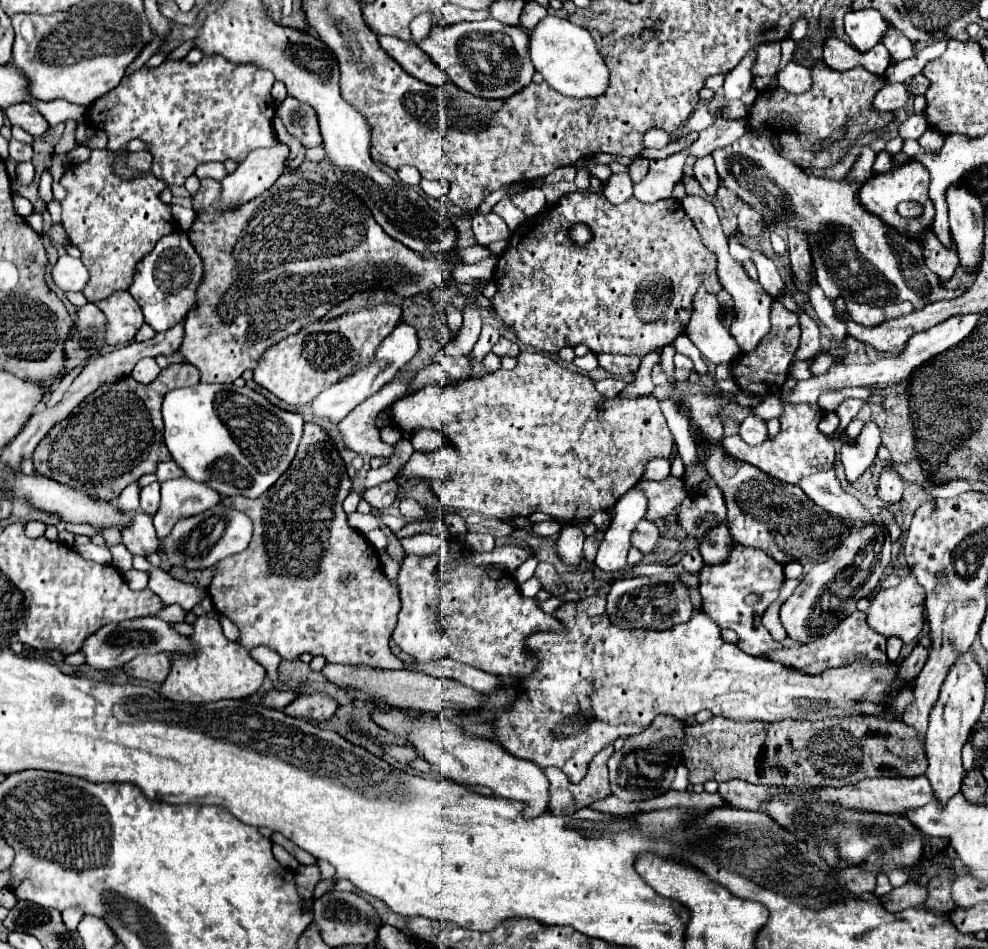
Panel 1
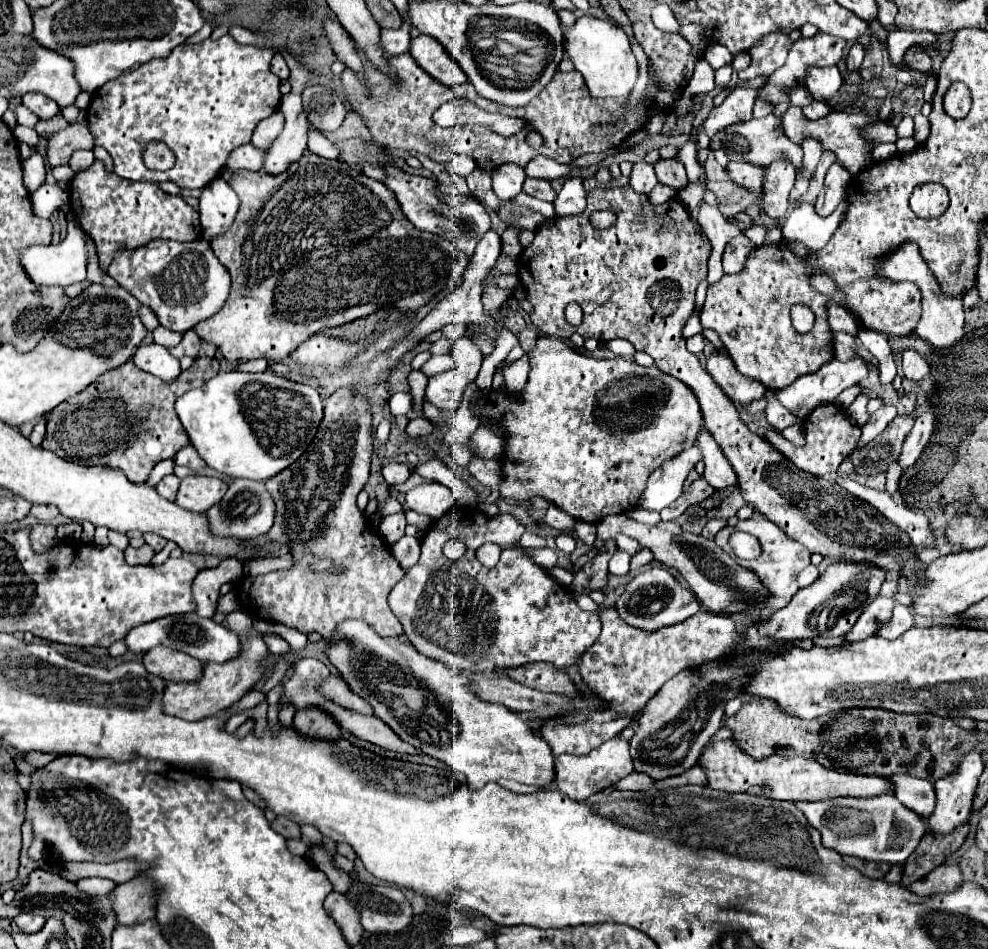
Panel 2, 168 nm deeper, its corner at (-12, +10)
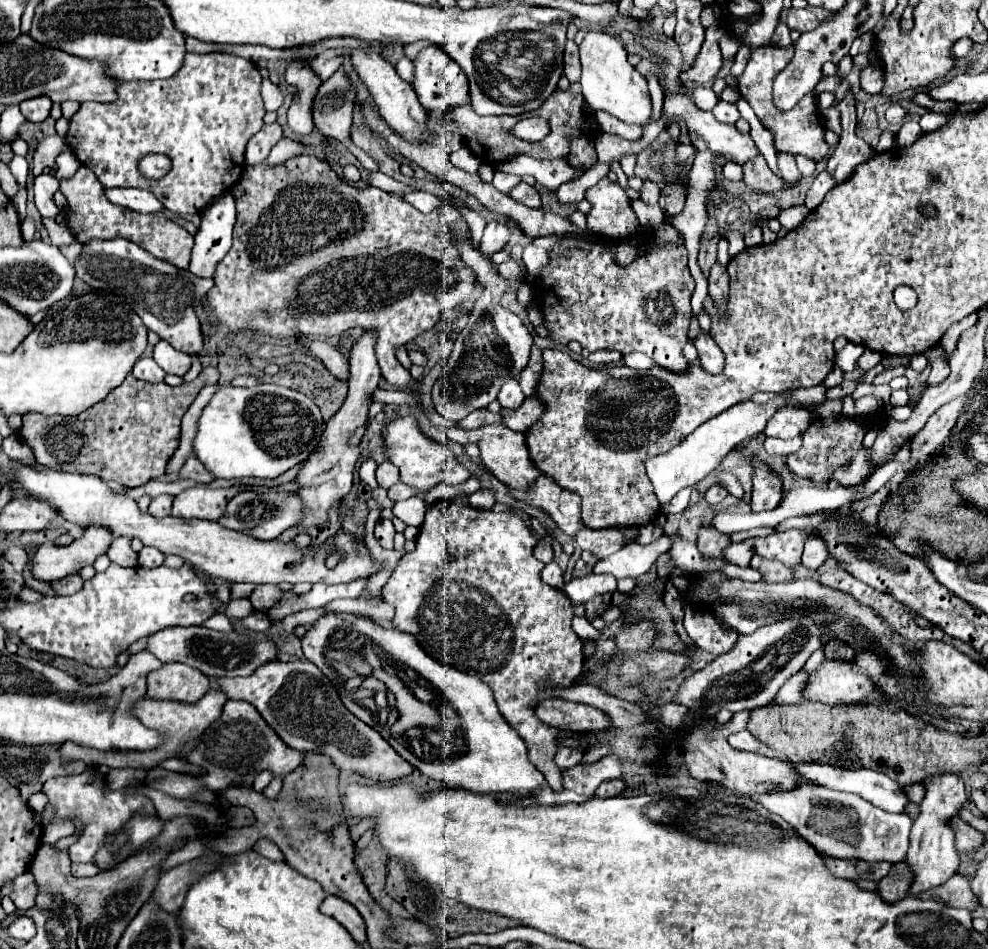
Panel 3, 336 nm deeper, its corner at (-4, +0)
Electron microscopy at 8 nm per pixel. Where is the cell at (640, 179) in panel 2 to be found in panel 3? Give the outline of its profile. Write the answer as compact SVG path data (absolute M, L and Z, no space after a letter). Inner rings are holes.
M646 180L644 186L642 186L642 190L640 190L640 200L646 202L646 204L656 204L658 196L660 196L660 188L654 182Z

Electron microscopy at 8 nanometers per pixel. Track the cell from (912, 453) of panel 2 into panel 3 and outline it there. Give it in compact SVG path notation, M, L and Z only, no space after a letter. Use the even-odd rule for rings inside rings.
M958 398L942 408L938 408L926 422L926 426L912 438L910 442L910 452L912 458L924 460L928 458L934 450L938 450L946 438L950 436L950 430L954 428L958 416L962 414L968 398Z

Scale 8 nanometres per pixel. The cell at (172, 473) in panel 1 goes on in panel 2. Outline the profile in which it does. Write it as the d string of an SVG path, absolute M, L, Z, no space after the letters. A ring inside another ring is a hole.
M188 444L186 448L182 448L182 450L176 454L176 464L188 466L188 468L192 468L192 470L200 470L200 468L206 466L206 462L198 456L198 452L196 452L196 448L194 448L192 444Z

